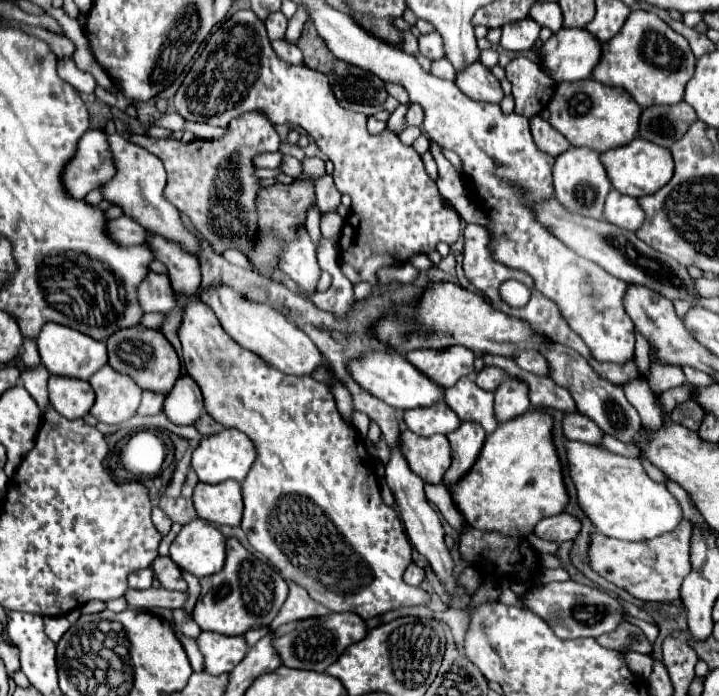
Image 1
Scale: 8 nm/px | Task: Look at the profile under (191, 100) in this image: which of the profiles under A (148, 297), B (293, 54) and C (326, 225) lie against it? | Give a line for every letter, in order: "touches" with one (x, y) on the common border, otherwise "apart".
A: apart
B: touches (282, 58)
C: touches (342, 227)

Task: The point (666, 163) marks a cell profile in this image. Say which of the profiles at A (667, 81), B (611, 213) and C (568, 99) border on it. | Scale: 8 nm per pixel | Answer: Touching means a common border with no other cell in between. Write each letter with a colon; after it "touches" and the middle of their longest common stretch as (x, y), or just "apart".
A: apart
B: touches (624, 194)
C: touches (620, 146)

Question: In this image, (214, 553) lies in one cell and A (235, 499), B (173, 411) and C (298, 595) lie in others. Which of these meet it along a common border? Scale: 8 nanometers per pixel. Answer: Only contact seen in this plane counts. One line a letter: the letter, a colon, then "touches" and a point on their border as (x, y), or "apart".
A: touches (204, 519)
B: apart
C: apart

